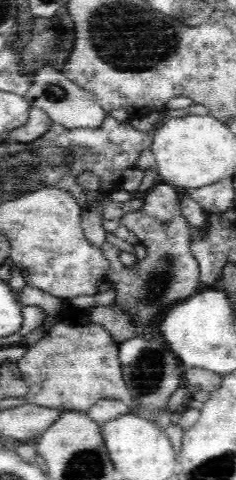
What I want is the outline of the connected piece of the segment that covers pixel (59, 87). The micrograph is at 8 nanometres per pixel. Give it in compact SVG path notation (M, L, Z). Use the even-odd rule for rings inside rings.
M48 65L40 67L34 73L32 87L29 87L28 93L25 93L24 96L30 102L31 107L43 109L53 122L62 124L68 129L97 127L108 114L101 106L96 94L82 89L81 85L66 77L64 72L60 73Z

